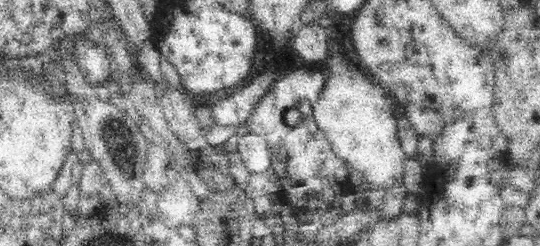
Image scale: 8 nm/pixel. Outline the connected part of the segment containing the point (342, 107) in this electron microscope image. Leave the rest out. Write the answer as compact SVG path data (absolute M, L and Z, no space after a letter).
M332 48L330 57L325 61L324 72L328 75L328 83L322 90L318 101L313 105L315 122L324 135L330 140L334 153L345 161L350 169L358 169L363 173L362 191L371 189L388 189L394 185L394 179L404 177L404 161L408 157L403 152L398 139L397 118L394 116L393 100L376 82L372 81L364 69L352 64L340 48Z

